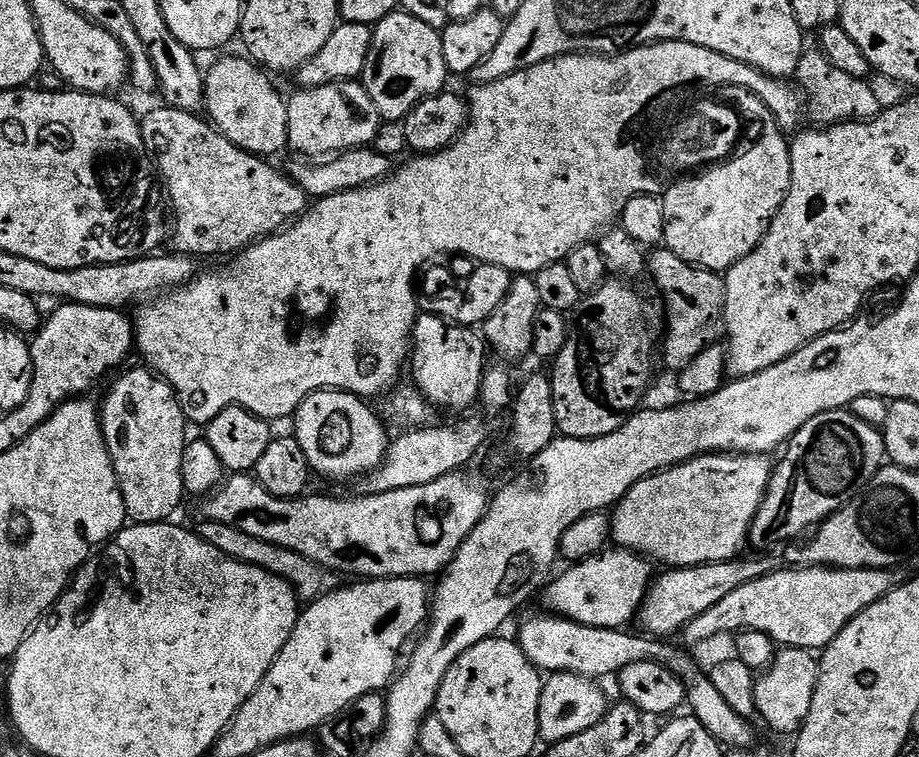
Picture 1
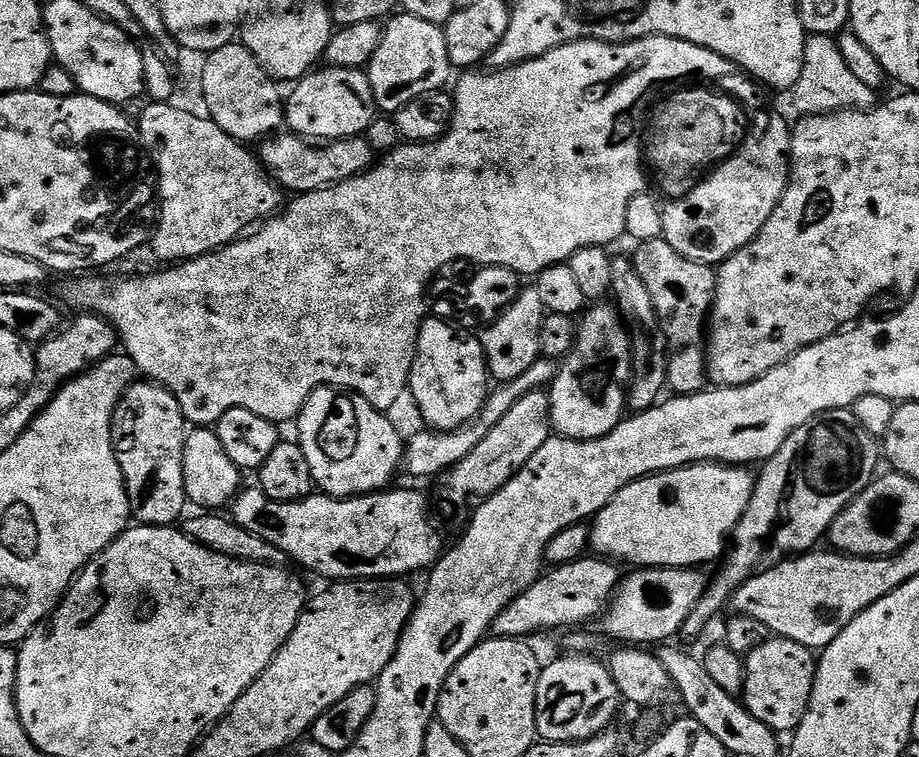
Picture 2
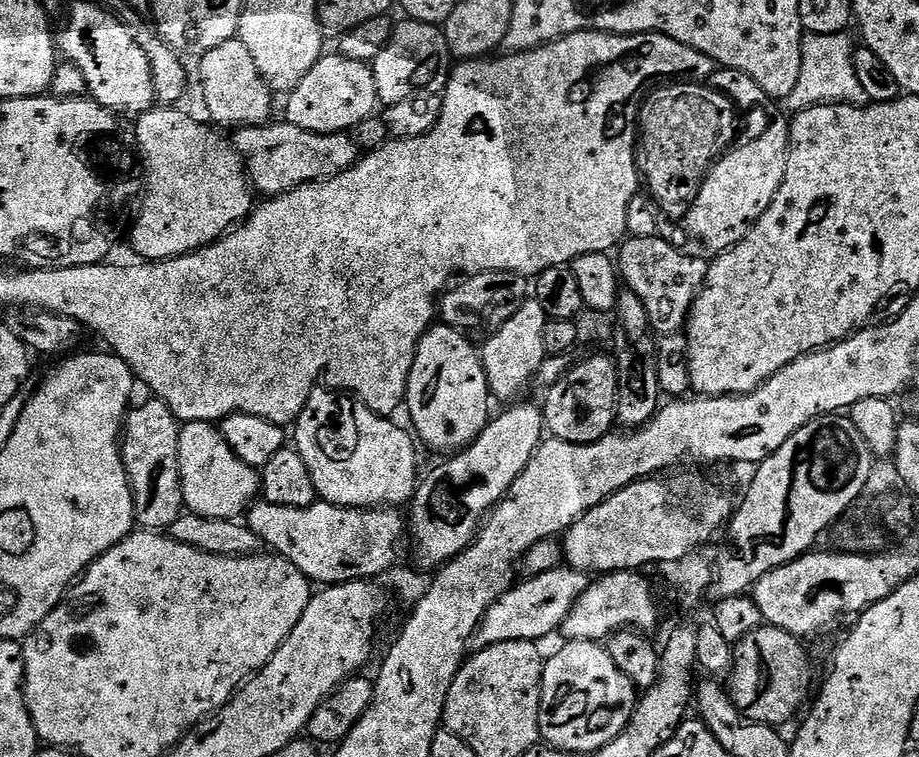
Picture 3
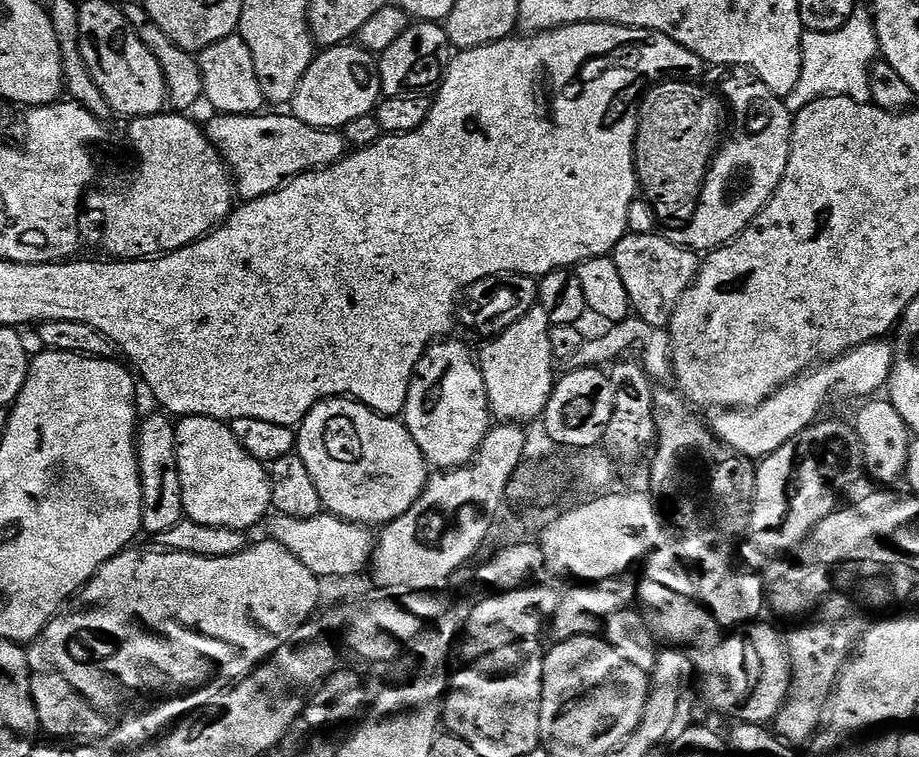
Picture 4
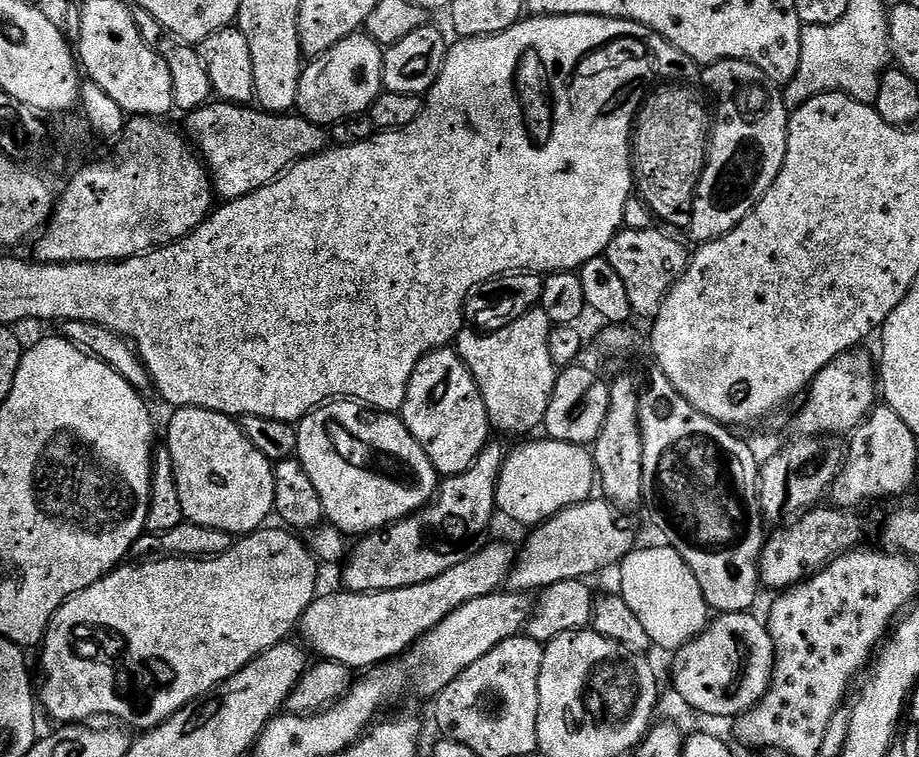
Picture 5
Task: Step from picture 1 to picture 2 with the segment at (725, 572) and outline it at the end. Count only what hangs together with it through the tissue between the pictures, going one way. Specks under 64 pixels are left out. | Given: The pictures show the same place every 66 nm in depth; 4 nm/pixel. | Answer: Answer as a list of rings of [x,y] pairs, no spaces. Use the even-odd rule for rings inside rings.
[[[642,568],[632,570],[632,573],[623,577],[617,587],[615,597],[608,605],[603,616],[599,617],[598,625],[612,640],[620,640],[624,646],[652,646],[663,645],[671,636],[680,636],[686,618],[690,618],[690,610],[698,606],[702,594],[708,589],[709,577],[703,576],[703,571],[694,568]]]

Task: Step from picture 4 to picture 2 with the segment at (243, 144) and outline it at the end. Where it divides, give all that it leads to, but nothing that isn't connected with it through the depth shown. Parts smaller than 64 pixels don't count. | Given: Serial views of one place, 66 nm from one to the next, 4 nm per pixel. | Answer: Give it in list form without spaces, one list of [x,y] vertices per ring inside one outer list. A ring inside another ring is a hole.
[[[276,134],[259,145],[258,159],[264,171],[288,194],[313,192],[329,188],[368,171],[374,163],[374,151],[364,136],[352,136],[349,140],[334,140],[317,146],[295,134]]]

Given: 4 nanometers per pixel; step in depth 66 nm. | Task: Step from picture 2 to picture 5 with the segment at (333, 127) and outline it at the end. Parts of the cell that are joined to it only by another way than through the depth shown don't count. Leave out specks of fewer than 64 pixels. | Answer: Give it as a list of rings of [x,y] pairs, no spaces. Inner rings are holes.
[[[363,31],[342,38],[326,54],[315,57],[303,69],[296,91],[295,107],[299,115],[321,126],[331,126],[338,120],[359,117],[380,97],[384,88],[384,48]]]

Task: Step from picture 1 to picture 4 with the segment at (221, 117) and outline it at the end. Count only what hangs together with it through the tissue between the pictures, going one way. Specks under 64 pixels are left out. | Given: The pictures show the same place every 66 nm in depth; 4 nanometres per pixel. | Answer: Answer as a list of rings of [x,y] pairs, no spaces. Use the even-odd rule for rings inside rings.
[[[233,34],[214,42],[198,53],[198,63],[202,82],[204,83],[203,99],[216,114],[234,116],[251,116],[265,107],[262,86],[258,82],[258,74],[254,70],[254,58],[250,54],[250,46],[243,35]]]

